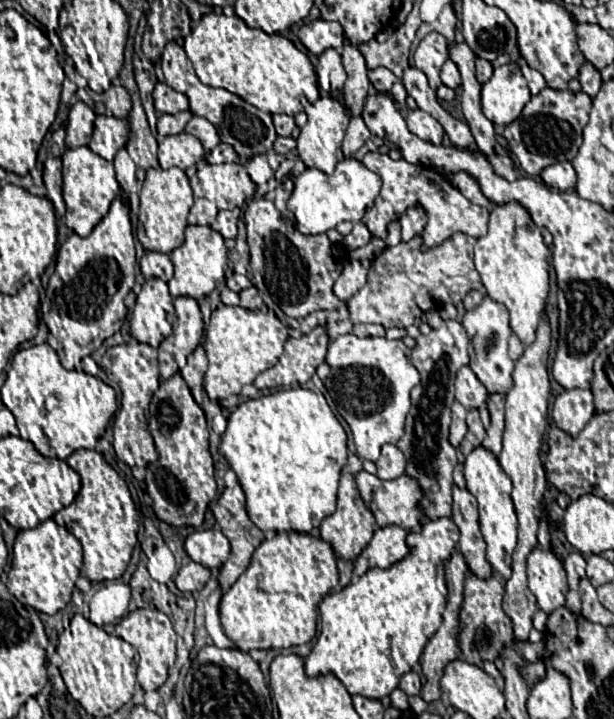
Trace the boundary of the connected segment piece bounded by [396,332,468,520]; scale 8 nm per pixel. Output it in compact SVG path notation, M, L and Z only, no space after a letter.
M436 332L416 338L416 346L410 350L410 362L422 376L420 386L412 390L412 406L406 416L404 436L398 440L398 448L406 456L406 474L414 476L424 492L420 510L430 518L452 516L452 470L458 462L458 454L448 442L450 406L454 402L454 378L456 372L468 364L468 348L446 346L438 340Z

